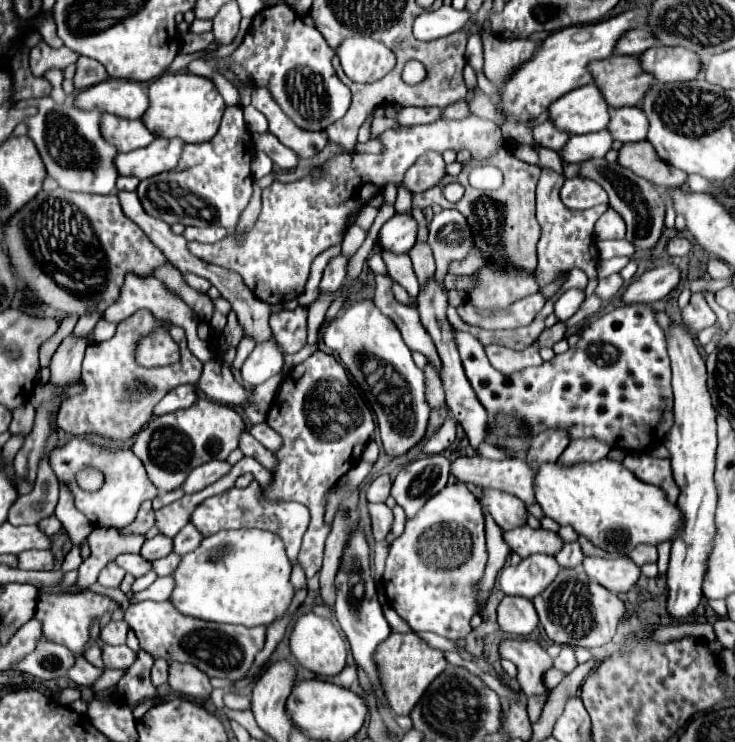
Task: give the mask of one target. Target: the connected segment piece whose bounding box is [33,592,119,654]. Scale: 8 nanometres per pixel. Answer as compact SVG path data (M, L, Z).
M95 592L81 594L41 594L35 608L35 620L41 622L41 630L45 638L67 646L71 652L79 654L89 638L89 622L93 616L103 616L105 610L115 610L119 604L107 596Z

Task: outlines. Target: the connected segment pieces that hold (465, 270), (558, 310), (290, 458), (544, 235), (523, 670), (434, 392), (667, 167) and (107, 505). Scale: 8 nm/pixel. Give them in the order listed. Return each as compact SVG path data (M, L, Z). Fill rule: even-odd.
M473 252L463 262L452 262L448 267L448 273L456 276L471 275L477 270L477 266L481 266L485 262L487 262L487 258L483 258L483 254Z
M567 290L555 304L555 316L559 320L569 320L579 310L583 300L585 300L583 290Z
M317 350L313 356L309 356L305 362L301 362L299 366L295 366L293 370L289 370L285 374L285 378L279 386L279 392L275 396L275 402L267 412L267 424L283 436L283 448L275 452L279 466L273 472L273 484L263 494L265 494L265 498L275 500L275 502L293 500L293 502L305 504L311 510L311 524L303 536L303 546L301 546L297 562L305 568L307 578L313 578L321 570L323 546L325 546L327 534L331 532L331 526L325 524L325 520L323 520L325 496L339 482L339 478L349 472L353 462L361 460L361 452L363 452L365 444L369 442L369 436L375 430L373 414L367 408L367 404L363 402L359 390L351 384L343 364L333 354Z
M543 168L541 180L537 184L537 220L541 224L541 240L537 244L537 282L539 286L545 286L553 282L561 272L569 272L573 268L579 268L587 274L589 280L597 278L597 262L599 252L593 240L593 226L599 220L599 216L609 206L593 206L591 210L571 210L563 206L559 198L559 188L563 186L565 178L549 168Z
M505 640L499 648L501 656L511 660L519 674L519 686L525 696L549 696L549 690L543 684L545 672L553 666L549 654L533 640Z
M431 362L425 364L423 368L425 378L427 378L427 400L433 408L441 406L445 402L445 394L443 394L443 382L439 378L439 372L435 370L435 366L431 366Z
M647 140L623 144L617 162L621 166L627 166L627 170L633 174L639 174L641 178L653 182L655 186L681 186L687 180L687 174L683 170L659 160L655 148Z
M71 438L63 448L53 450L51 452L51 468L57 474L57 478L67 482L67 486L71 488L71 492L75 496L75 506L91 520L91 524L103 526L103 528L129 526L135 520L139 506L145 500L153 500L159 494L159 490L147 478L143 462L131 450L107 452L103 448L89 444L83 438ZM85 468L95 468L103 474L103 486L97 492L85 492L77 486L75 476L77 476L77 472L81 472Z

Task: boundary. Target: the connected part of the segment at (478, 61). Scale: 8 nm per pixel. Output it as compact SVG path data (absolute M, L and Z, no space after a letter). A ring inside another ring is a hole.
M473 34L467 42L467 62L475 68L481 70L483 68L483 44L479 34Z

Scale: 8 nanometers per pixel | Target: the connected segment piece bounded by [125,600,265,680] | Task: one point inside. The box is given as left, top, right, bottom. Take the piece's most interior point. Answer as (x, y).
(223, 650)

